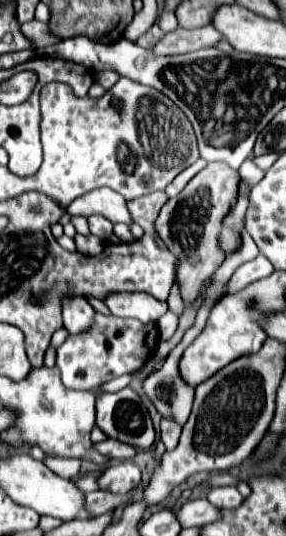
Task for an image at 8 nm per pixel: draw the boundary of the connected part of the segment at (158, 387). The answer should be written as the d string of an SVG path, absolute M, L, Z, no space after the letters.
M180 342L170 352L162 370L156 374L150 374L144 380L144 392L154 402L158 412L162 416L176 418L180 424L184 424L188 420L192 400L194 400L194 390L190 386L184 386L184 380L180 378L180 372L176 366L184 348L186 348L186 344Z

